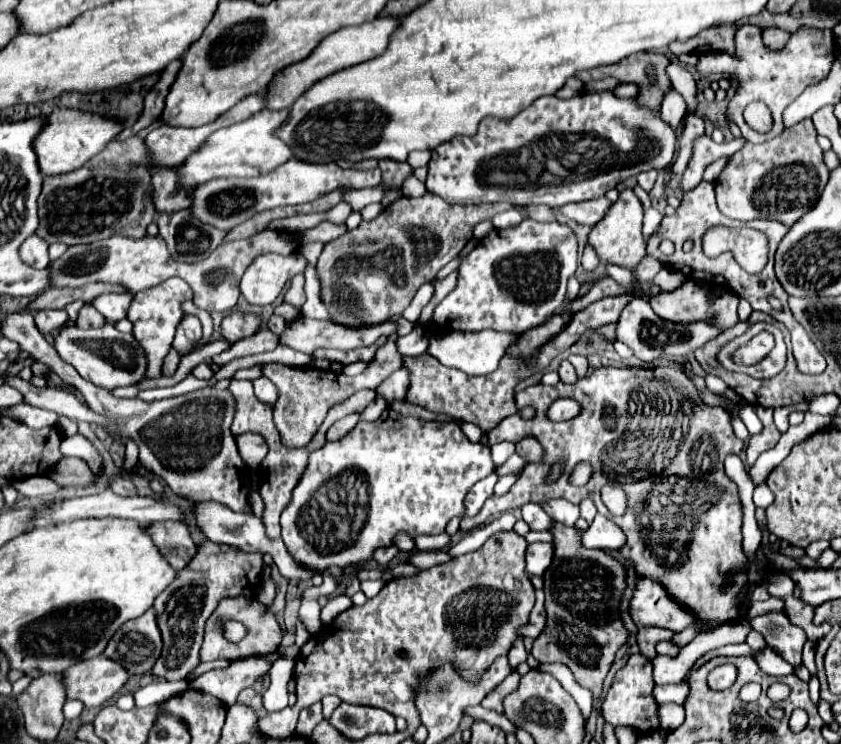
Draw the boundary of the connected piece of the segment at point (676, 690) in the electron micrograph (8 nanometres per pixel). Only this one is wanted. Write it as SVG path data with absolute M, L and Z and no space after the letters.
M684 677L684 681L680 683L672 683L672 685L656 685L654 687L654 699L658 699L658 705L662 703L676 703L676 705L684 705L686 703L686 697L690 693L690 687L688 687L688 677Z

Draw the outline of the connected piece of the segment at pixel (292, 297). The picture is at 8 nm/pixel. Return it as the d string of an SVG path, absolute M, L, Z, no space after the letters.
M298 275L298 277L292 279L290 289L284 295L284 301L290 303L296 309L302 309L304 301L306 301L306 295L304 295L304 275Z

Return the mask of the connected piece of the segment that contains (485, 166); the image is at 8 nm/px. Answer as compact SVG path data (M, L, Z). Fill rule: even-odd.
M602 91L602 93L582 93L576 95L572 99L558 99L554 95L548 97L540 97L538 101L534 101L534 105L526 107L522 113L514 115L512 119L498 119L498 117L486 117L486 121L482 121L482 125L478 125L478 133L472 137L452 137L450 141L438 145L432 151L432 159L428 163L428 177L426 177L426 187L430 193L442 197L446 203L450 205L476 205L476 203L494 203L494 201L508 201L516 207L526 207L526 205L548 205L552 209L562 207L566 203L580 203L580 201L590 201L590 199L598 199L602 197L608 189L614 189L618 183L626 181L628 177L634 177L642 171L650 171L650 169L664 169L674 155L674 147L676 147L676 133L660 119L660 113L652 113L648 109L638 107L636 99L620 99L614 97L612 91Z

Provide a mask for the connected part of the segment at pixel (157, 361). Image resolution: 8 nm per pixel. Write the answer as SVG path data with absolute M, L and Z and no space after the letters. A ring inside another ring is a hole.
M166 279L162 281L162 285L156 285L154 289L138 291L134 295L134 301L128 311L128 319L134 323L134 337L138 339L140 347L146 351L146 357L148 357L146 377L160 377L162 361L170 351L170 345L176 335L176 327L184 317L182 303L190 299L192 299L192 289L182 279Z

